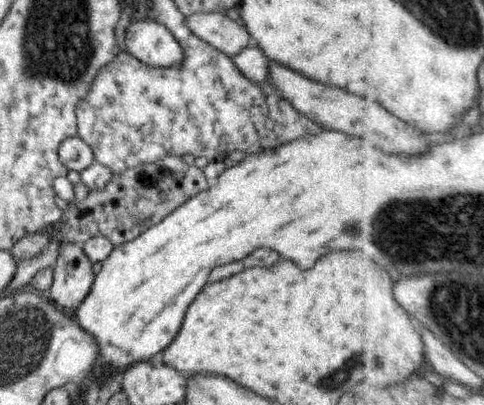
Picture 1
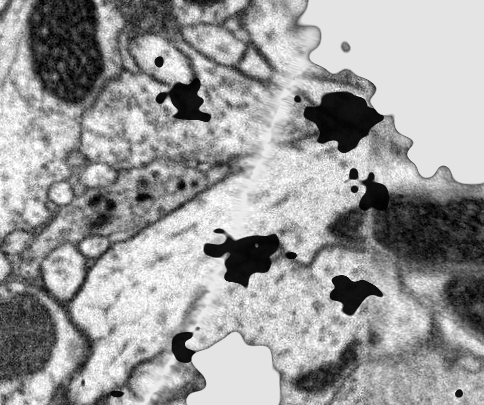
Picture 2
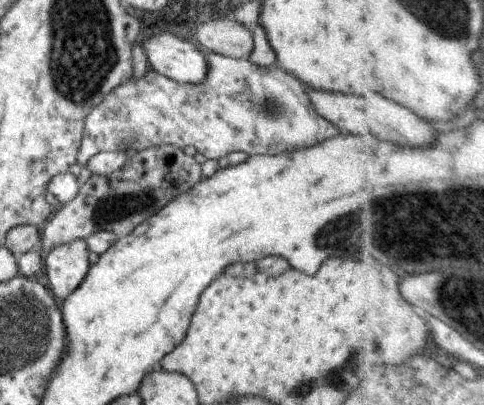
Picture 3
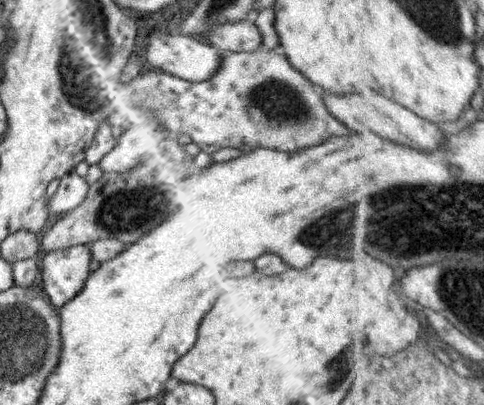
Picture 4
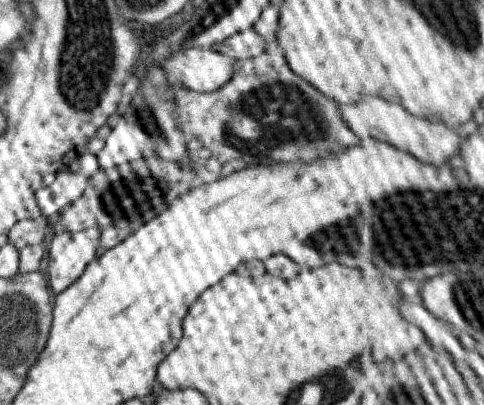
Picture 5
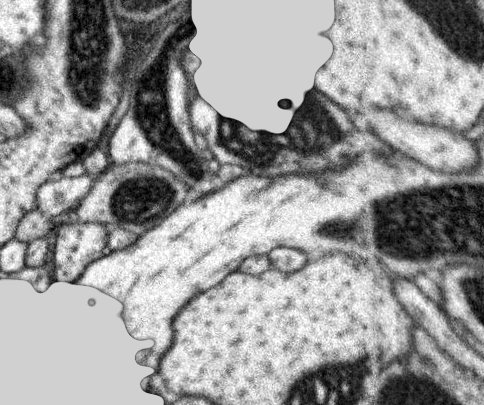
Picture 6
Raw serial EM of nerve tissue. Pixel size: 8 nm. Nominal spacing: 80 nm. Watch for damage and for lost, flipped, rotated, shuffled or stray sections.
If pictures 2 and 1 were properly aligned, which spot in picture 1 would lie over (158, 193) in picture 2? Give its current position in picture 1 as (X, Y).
(160, 189)

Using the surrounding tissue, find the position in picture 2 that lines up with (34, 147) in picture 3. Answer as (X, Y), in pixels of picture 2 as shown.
(33, 156)

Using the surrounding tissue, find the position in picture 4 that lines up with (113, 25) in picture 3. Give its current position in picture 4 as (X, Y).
(107, 20)

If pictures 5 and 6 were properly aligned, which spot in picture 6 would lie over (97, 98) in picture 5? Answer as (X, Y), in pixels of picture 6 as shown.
(100, 96)

